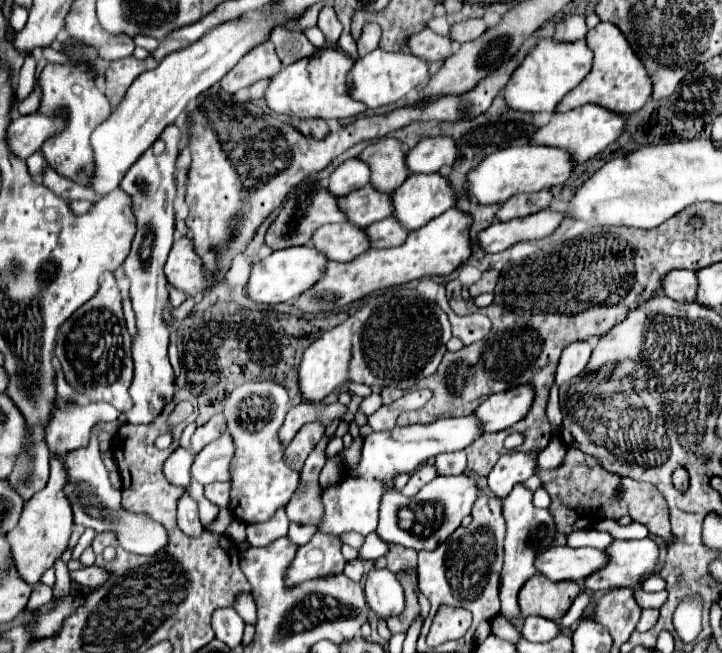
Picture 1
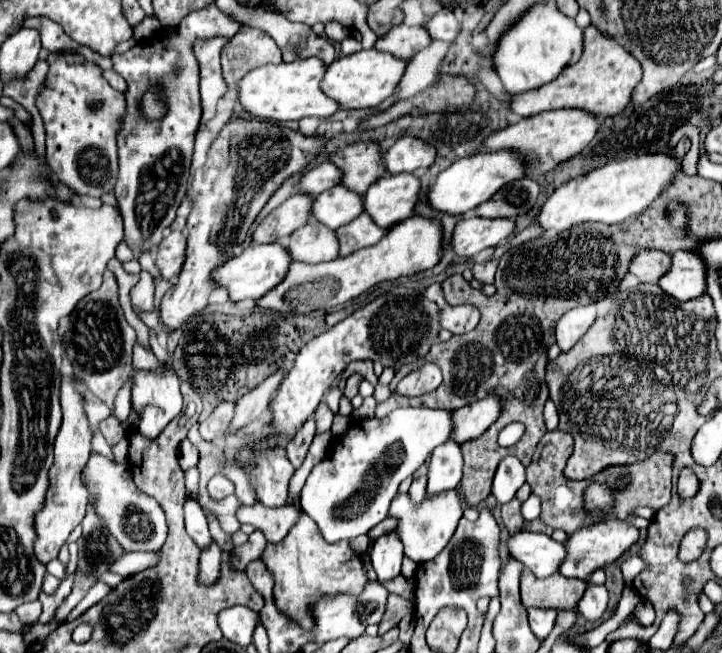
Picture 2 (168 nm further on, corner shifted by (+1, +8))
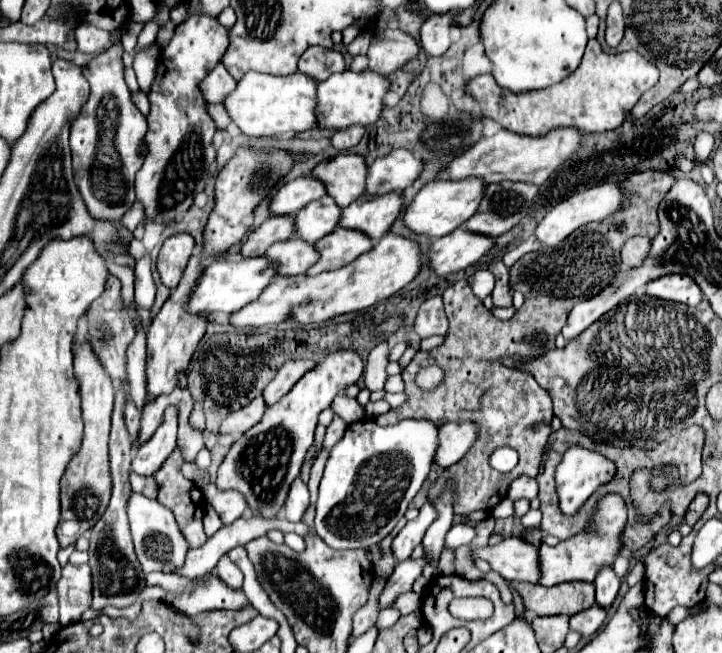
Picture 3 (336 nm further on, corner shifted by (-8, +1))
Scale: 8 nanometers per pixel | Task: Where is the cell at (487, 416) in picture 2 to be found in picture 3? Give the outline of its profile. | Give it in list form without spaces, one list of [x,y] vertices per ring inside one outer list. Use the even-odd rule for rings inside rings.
[[[458,420],[440,426],[440,450],[436,452],[436,464],[450,468],[460,462],[464,454],[474,446],[480,428],[476,422]]]

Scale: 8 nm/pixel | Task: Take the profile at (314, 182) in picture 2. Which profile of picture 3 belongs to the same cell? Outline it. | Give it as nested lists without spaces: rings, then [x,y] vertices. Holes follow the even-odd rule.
[[[314,176],[296,178],[292,182],[286,182],[278,190],[274,200],[270,202],[270,210],[272,210],[272,214],[294,214],[302,206],[306,206],[312,200],[322,198],[326,194],[328,194],[326,186],[318,178],[314,178]]]

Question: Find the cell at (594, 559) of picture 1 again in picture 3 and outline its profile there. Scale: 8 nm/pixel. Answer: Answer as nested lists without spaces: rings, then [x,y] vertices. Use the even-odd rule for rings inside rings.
[[[506,538],[496,546],[484,546],[472,552],[472,560],[482,558],[506,580],[526,580],[538,584],[540,574],[540,548],[522,540]]]

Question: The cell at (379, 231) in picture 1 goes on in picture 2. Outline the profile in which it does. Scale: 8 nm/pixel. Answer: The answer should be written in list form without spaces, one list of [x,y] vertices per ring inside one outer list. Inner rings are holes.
[[[361,213],[351,223],[335,229],[335,235],[339,239],[339,257],[351,255],[357,249],[375,245],[383,237],[383,229],[373,223],[373,219],[367,213]]]

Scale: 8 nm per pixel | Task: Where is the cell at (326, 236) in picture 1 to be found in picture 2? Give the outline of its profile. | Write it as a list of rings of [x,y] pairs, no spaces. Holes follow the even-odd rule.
[[[309,221],[307,225],[299,227],[299,231],[291,233],[287,241],[287,251],[291,251],[293,261],[323,263],[337,257],[339,243],[335,231],[317,221]]]

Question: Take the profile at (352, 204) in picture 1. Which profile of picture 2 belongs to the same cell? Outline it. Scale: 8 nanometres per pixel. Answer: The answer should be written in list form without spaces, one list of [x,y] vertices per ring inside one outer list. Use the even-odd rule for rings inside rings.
[[[335,185],[323,191],[319,197],[313,199],[313,205],[311,205],[311,219],[331,229],[337,229],[343,223],[349,223],[361,213],[363,213],[361,197],[341,185]]]

